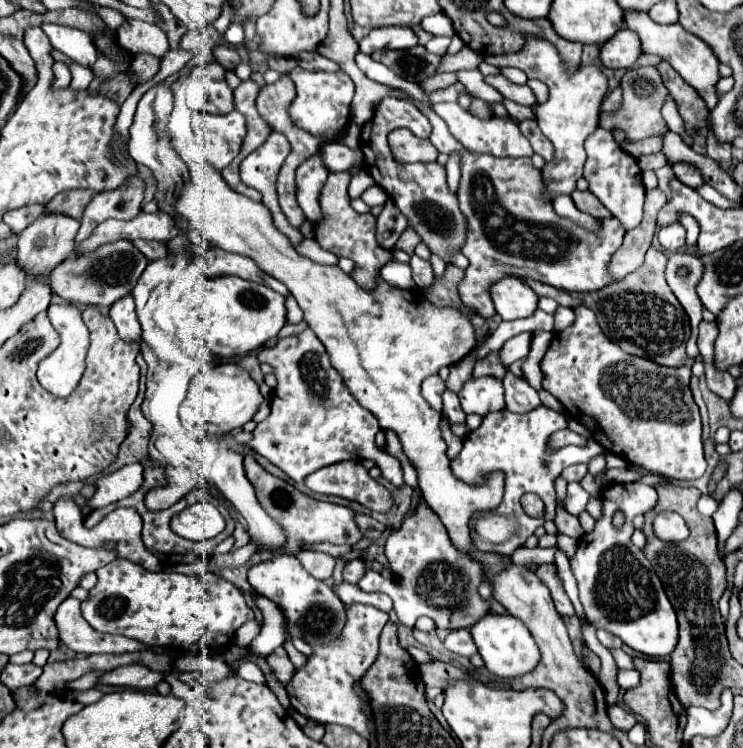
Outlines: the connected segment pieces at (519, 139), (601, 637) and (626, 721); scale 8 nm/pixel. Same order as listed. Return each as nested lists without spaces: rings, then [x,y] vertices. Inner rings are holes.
[[[444,102],[433,105],[433,109],[448,125],[453,135],[453,118],[455,118],[455,138],[463,143],[464,149],[470,153],[488,153],[494,157],[530,157],[534,151],[526,137],[522,137],[518,125],[510,119],[478,119],[470,115],[468,111],[461,110],[457,102]],[[448,103],[451,103],[451,112],[449,112]]]
[[[598,629],[596,631],[596,637],[598,637],[598,641],[606,647],[606,649],[620,649],[622,647],[622,641],[618,641],[618,637],[614,637],[612,633],[606,633],[604,629]]]
[[[620,705],[608,707],[608,715],[610,715],[612,725],[614,725],[616,729],[620,729],[620,731],[630,731],[630,729],[636,725],[636,721],[634,721],[636,715],[630,713],[630,711],[626,711],[626,709],[620,707]]]

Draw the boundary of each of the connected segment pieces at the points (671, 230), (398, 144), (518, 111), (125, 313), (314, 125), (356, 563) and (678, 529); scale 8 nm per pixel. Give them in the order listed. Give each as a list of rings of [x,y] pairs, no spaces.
[[[674,223],[670,227],[662,227],[658,231],[658,239],[660,239],[660,245],[664,251],[670,251],[670,253],[676,253],[676,251],[682,251],[686,247],[684,239],[686,239],[686,231],[680,223]]]
[[[394,129],[388,135],[388,143],[390,149],[394,153],[394,157],[402,163],[412,163],[412,161],[436,161],[438,151],[434,149],[434,145],[430,141],[422,141],[418,137],[412,135],[412,131],[408,129]]]
[[[504,98],[504,106],[506,110],[516,121],[522,122],[524,119],[535,119],[535,115],[530,107],[518,105],[513,101],[509,101],[508,99]]]
[[[126,295],[122,299],[118,299],[112,307],[110,307],[110,319],[114,321],[120,337],[128,337],[128,341],[140,341],[140,323],[136,317],[136,307],[134,307],[134,297]]]
[[[294,67],[290,73],[290,79],[296,85],[296,99],[290,105],[292,121],[324,139],[334,137],[350,119],[350,103],[354,97],[354,83],[344,73],[326,73],[326,71],[304,71],[302,67]]]
[[[352,559],[344,565],[344,581],[346,583],[358,583],[366,573],[366,563],[362,559]]]
[[[660,513],[654,519],[654,533],[662,541],[682,541],[688,537],[688,527],[682,527],[682,521],[678,521],[676,513]]]

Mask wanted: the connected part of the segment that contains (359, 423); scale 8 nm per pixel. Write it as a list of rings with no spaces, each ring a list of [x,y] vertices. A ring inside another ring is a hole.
[[[306,329],[300,335],[278,339],[272,349],[262,349],[258,353],[258,361],[268,363],[274,369],[278,385],[272,393],[268,419],[256,425],[252,433],[254,437],[246,443],[246,447],[280,467],[296,483],[304,483],[314,471],[346,459],[372,459],[386,481],[390,481],[394,487],[402,487],[404,479],[400,461],[376,447],[374,437],[380,431],[376,417],[362,409],[350,395],[342,377],[332,367],[330,357],[326,355],[324,369],[324,355],[314,355],[314,351],[326,349],[322,341],[310,329]]]

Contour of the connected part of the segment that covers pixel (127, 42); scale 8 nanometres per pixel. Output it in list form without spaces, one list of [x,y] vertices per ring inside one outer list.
[[[132,17],[124,19],[124,23],[118,27],[116,35],[118,35],[120,47],[130,51],[132,55],[150,53],[150,55],[164,57],[170,49],[166,33],[160,27],[146,23],[146,21],[132,19]]]

